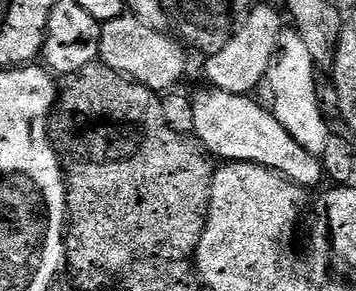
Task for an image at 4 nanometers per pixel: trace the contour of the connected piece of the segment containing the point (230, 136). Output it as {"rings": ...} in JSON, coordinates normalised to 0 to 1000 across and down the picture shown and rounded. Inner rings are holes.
{"rings":[[[587,299],[584,316],[548,323],[542,457],[598,540],[666,564],[733,564],[767,577],[806,619],[868,653],[885,653],[916,615],[902,540],[871,529],[815,474],[803,433],[781,419],[772,381],[739,371],[705,326],[671,330]]]}

